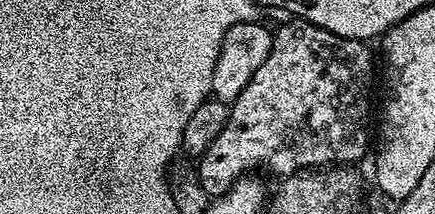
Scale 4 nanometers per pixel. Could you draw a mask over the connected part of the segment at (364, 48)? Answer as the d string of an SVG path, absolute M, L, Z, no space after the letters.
M286 19L286 22L278 30L276 28L273 30L272 36L274 42L268 51L268 59L264 59L264 63L260 63L260 68L256 70L256 75L252 75L252 79L248 79L248 87L244 87L244 91L240 91L238 98L229 102L230 114L228 115L228 123L224 123L224 131L220 131L220 135L216 135L216 139L212 142L212 147L208 147L208 151L204 151L201 157L197 158L196 168L200 187L204 187L214 197L224 195L243 175L249 174L253 170L250 169L253 165L267 165L272 172L279 173L279 178L285 179L290 174L303 169L321 169L331 165L358 163L354 161L360 160L365 155L369 145L371 148L370 88L374 85L374 57L370 54L369 49L371 46L365 41L341 37L324 27L316 27L301 19Z

